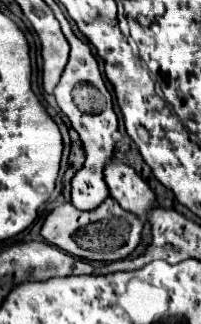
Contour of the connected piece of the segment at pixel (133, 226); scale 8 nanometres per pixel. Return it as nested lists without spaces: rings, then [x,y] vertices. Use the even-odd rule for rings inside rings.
[[[108,196],[98,208],[84,212],[72,206],[72,202],[64,202],[56,206],[44,220],[42,236],[46,242],[62,248],[68,254],[74,254],[86,262],[114,262],[126,258],[142,238],[144,220],[136,214],[118,206],[118,202]]]

